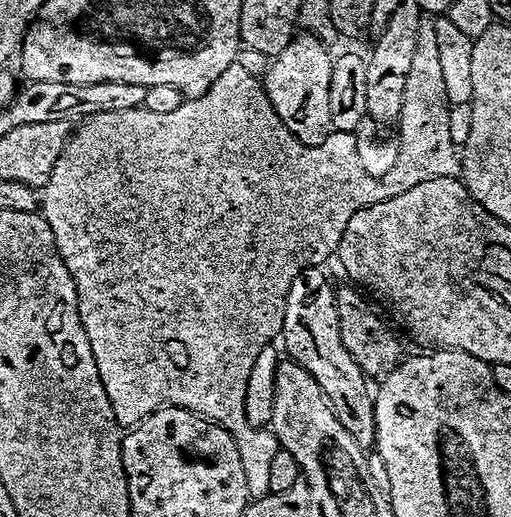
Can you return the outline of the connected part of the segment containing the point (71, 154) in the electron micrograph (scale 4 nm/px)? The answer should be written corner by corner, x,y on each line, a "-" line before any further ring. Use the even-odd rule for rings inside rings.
421,22
418,29
414,57
410,60
410,73
406,73
406,93
398,120
400,136
396,139
396,147
388,147
384,151
385,157
392,159
385,167
376,168
384,159
383,153
372,151
364,156
364,151
356,140
357,136
351,131
333,131
324,143
319,143
316,147
308,147
298,142
286,129
278,113
274,113
261,80
257,76
255,79
242,63
237,61
230,64
211,83
211,87
202,97
183,100
173,112
154,113
141,105
117,111
96,111
81,118
77,122
80,124
77,125
72,140
69,138
65,142
64,150
61,151
50,177
44,182
42,214
54,233
61,261
66,269
70,269
70,277
74,277
82,329
86,329
86,341
90,341
90,353
94,353
94,365
98,365
98,377
102,377
102,389
106,389
106,397
110,397
110,409
114,409
114,417
120,422
121,428
134,427
151,411
167,406
185,407
204,419
211,419
212,422
220,424
222,429
226,429
230,437
234,437
238,453
242,457
242,469
246,469
249,496
259,497
269,492
270,464
274,453
282,448
275,435
250,425
244,404
246,380
250,377
250,368
254,366
254,357
258,357
261,349
273,342
272,338
275,340
279,336
286,309
286,293
290,293
290,281
294,281
294,277
298,277
302,269
327,264
327,259
336,255
342,233
346,231
346,221
350,221
350,217
354,217
358,209
369,207
378,201
386,201
406,189
414,189
414,185
430,181
430,177
459,176
462,159
458,154
457,144
450,137
450,104
446,81
442,81
440,38
436,36
435,22
-
220,115
228,115
230,122
244,123
244,127
211,127
208,123
218,122

